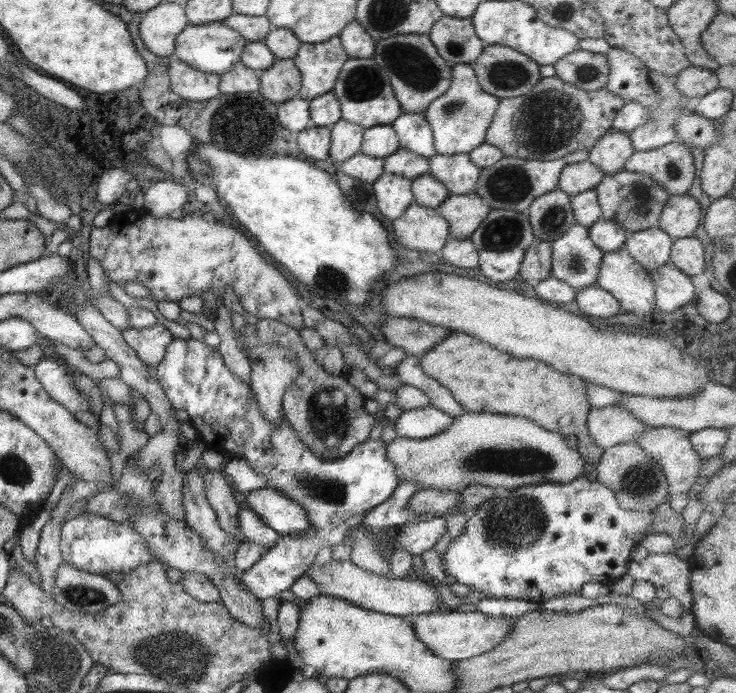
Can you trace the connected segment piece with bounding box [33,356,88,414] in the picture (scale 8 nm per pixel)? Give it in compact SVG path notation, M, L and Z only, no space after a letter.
M50 356L43 357L33 367L33 373L49 398L64 407L67 412L73 414L88 410L84 396L75 389L71 382L72 378L67 372L67 366L59 365L57 360Z

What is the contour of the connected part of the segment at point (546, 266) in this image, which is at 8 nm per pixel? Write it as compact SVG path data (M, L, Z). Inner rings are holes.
M535 240L525 250L518 274L529 282L538 282L550 276L551 245Z

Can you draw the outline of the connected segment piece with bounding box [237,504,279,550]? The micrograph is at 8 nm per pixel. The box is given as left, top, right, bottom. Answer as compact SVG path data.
M242 504L239 505L237 514L240 533L245 541L254 542L265 550L275 546L279 535L265 525L255 512Z

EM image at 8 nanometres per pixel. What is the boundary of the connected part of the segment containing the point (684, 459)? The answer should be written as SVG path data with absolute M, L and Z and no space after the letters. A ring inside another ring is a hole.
M671 427L651 428L639 432L632 438L634 442L645 454L662 467L664 477L667 481L667 504L673 510L682 512L687 504L687 492L698 476L698 470L703 460L693 450L689 440L690 433Z

